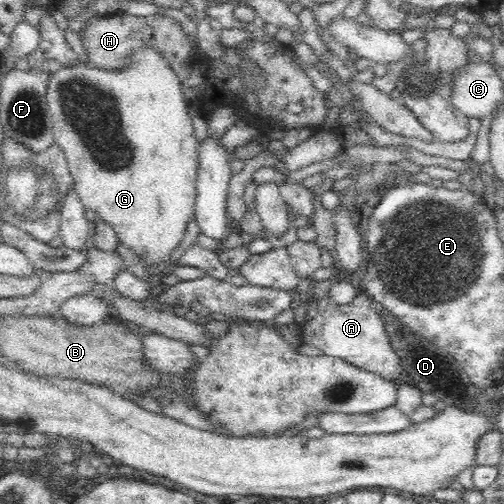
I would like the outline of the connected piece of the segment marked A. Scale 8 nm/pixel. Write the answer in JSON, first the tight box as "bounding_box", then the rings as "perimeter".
{"bounding_box":[301,294,402,381],"perimeter":[[[364,294],[356,295],[353,301],[345,305],[338,305],[329,297],[323,297],[317,299],[316,315],[303,323],[301,342],[318,348],[324,356],[341,358],[352,366],[394,381],[402,374],[402,363],[389,341],[387,324]]]}

